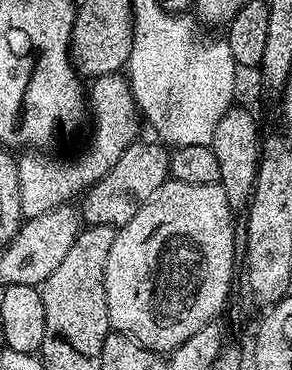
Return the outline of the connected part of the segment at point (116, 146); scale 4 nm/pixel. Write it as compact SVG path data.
M107 73L105 77L95 78L90 85L90 125L92 121L92 142L88 145L88 150L81 155L77 161L59 161L56 157L47 157L44 151L24 151L26 153L19 154L16 166L18 167L18 195L20 196L20 206L24 212L25 218L37 217L38 215L46 215L46 211L57 209L59 205L67 205L75 202L77 199L83 198L90 187L94 187L94 183L98 183L98 179L102 179L102 175L106 175L106 171L110 171L110 167L114 167L114 163L118 163L118 159L122 159L122 151L126 151L126 147L130 147L132 142L137 140L138 134L136 133L142 126L141 118L138 116L136 108L136 100L132 97L132 87L128 84L127 80L120 73Z

